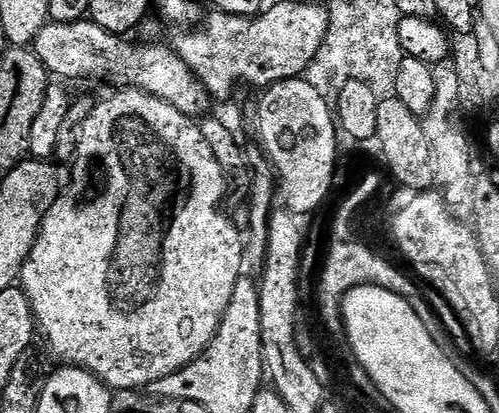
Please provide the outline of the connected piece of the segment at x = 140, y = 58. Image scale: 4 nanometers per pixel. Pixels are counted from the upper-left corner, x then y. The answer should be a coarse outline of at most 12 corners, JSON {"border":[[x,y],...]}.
{"border":[[86,18],[49,22],[33,51],[52,77],[140,88],[182,112],[207,87],[163,44]]}

